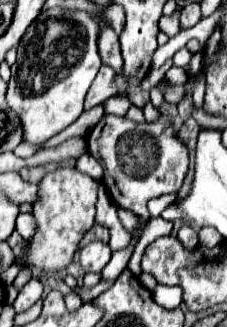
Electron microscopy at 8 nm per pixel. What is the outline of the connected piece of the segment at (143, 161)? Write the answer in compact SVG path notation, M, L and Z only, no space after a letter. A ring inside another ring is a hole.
M161 113L161 117L153 123L135 123L125 117L105 115L89 131L87 145L89 145L89 153L105 169L103 185L107 187L111 199L115 199L117 207L123 207L135 213L139 219L139 225L135 227L133 237L131 237L133 241L125 249L115 251L107 267L101 271L103 279L117 279L133 255L133 249L139 241L143 225L151 219L147 211L149 199L155 199L167 193L177 193L181 189L181 183L189 171L189 151L185 143L177 137L171 117L167 113ZM155 143L157 143L157 157L155 157Z

